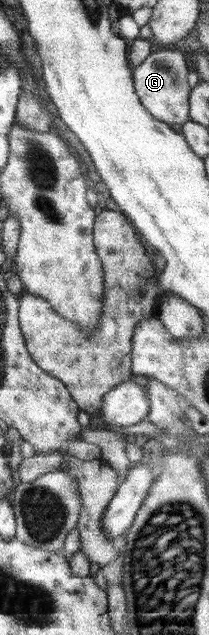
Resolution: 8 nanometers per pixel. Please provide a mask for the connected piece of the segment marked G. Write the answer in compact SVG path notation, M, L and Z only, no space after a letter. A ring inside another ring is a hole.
M160 50L149 54L133 67L133 88L138 101L153 118L165 124L182 125L189 120L188 95L190 87L186 82L188 69L182 53L175 50Z

